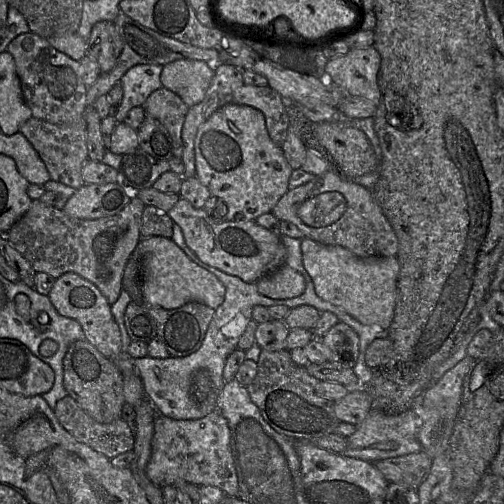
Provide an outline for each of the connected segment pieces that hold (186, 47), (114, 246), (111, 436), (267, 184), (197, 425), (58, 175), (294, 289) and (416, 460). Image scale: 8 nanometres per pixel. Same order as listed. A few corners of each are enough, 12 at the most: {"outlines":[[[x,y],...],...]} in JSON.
{"outlines":[[[121,11],[114,69],[87,89],[87,106],[107,95],[135,65],[180,59],[219,62],[216,50],[159,34]],[[32,200],[6,236],[37,272],[112,305],[145,205],[78,219]],[[69,395],[54,414],[72,436],[108,459],[133,450],[122,417],[97,422]],[[227,104],[198,128],[195,177],[255,221],[293,169],[263,113]],[[157,414],[146,474],[240,490],[227,420]],[[31,117],[19,132],[52,180],[85,184],[84,118],[57,125]],[[284,264],[257,281],[268,298],[303,294],[301,273]],[[417,453],[373,464],[389,483],[417,489],[432,459]]]}

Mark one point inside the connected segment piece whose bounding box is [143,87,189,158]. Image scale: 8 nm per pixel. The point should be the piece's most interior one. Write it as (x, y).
(168, 108)

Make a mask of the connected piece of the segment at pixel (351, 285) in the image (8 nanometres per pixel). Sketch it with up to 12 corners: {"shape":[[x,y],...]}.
{"shape":[[301,240],[315,293],[388,330],[399,261]]}

